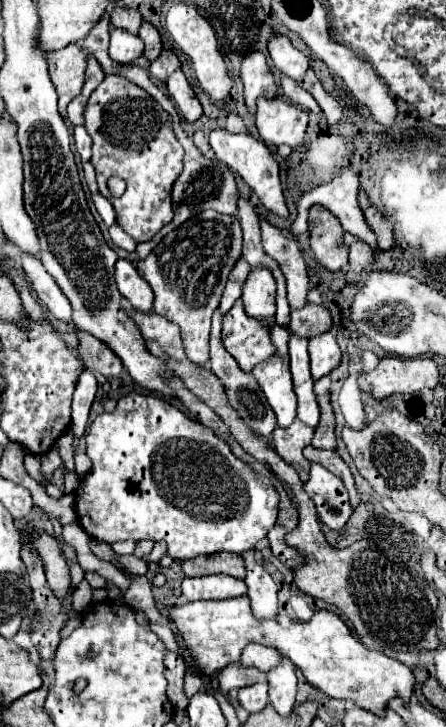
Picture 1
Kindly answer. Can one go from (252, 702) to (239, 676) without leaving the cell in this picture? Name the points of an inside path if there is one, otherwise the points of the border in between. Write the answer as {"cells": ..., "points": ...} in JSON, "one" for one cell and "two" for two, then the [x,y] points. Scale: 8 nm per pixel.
{"cells":"two","points":[[238,689],[246,688],[247,686],[252,686],[254,683],[262,682],[264,679],[267,679]]}

